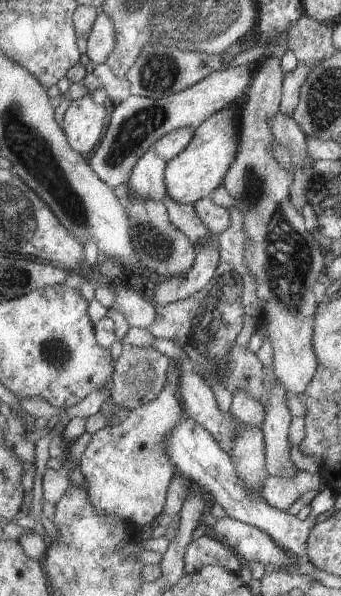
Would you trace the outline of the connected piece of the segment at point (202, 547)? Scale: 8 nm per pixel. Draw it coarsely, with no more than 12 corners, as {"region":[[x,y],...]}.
{"region":[[210,532],[195,538],[185,554],[186,573],[221,566],[239,574],[236,551]]}

